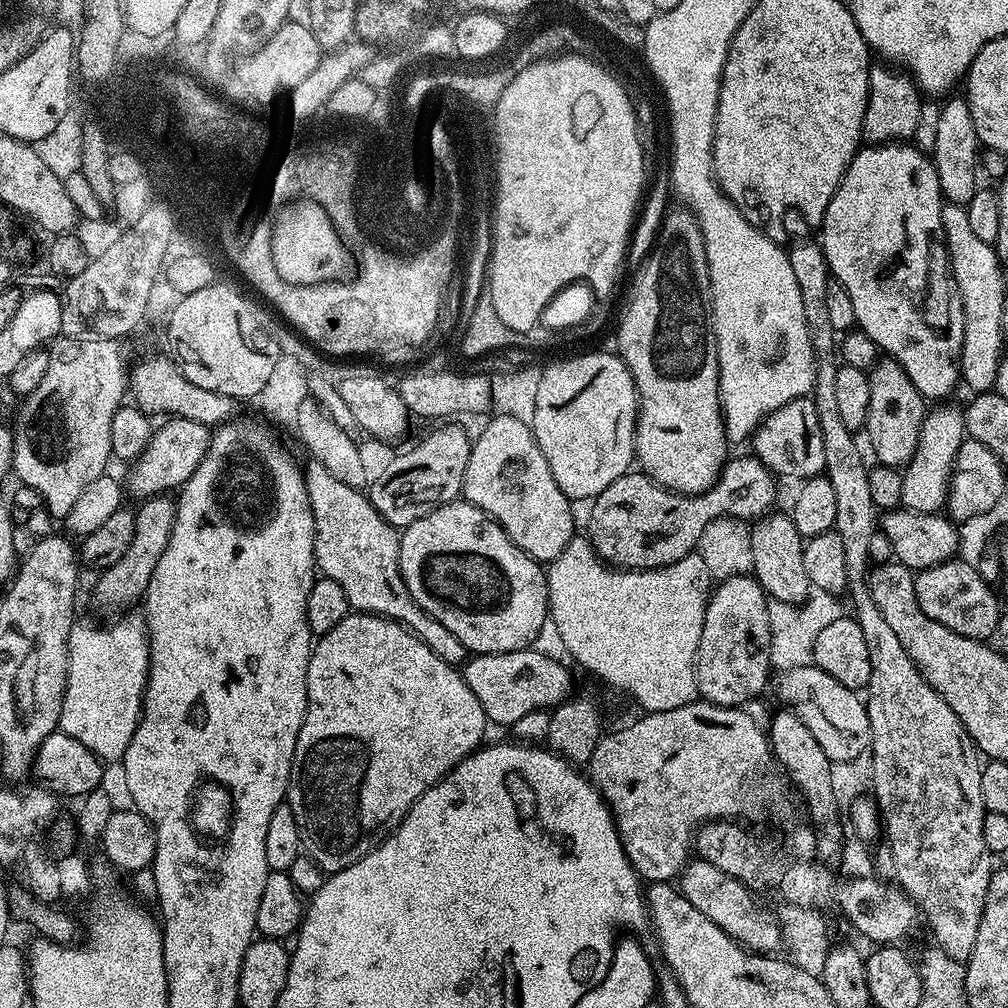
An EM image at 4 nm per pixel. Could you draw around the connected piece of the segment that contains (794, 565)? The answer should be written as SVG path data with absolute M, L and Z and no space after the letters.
M769 514L751 525L750 544L753 546L753 566L757 583L769 597L787 604L802 604L808 599L810 585L804 561L805 537L798 534L791 515Z

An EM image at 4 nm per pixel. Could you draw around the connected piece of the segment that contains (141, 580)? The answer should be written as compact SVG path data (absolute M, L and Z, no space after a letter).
M169 495L147 497L141 504L143 505L137 507L135 511L134 539L114 566L101 571L99 582L92 595L93 605L96 604L102 610L116 610L143 597L148 591L154 568L165 552L166 542L169 541L172 533L176 505Z

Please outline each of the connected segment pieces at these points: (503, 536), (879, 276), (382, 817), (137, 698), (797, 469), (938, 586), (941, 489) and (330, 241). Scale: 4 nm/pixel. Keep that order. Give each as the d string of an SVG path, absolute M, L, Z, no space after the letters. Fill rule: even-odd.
M463 498L451 500L449 504L444 504L441 508L434 509L433 512L418 518L418 522L414 522L410 527L400 532L400 573L414 598L414 602L418 602L418 606L422 606L422 610L426 610L438 622L442 622L442 626L446 626L446 630L450 630L450 634L454 634L454 638L458 638L458 642L466 645L469 653L472 654L485 656L486 654L498 654L499 652L525 651L534 644L536 635L542 629L543 623L550 619L548 611L548 578L541 561L522 551L508 537L506 530L502 530L502 526L498 521L490 519L481 508L469 504Z
M908 142L873 144L857 151L834 198L830 198L830 206L826 206L824 221L818 229L818 245L824 252L831 279L845 288L854 306L855 327L869 335L885 357L900 363L910 382L918 386L928 402L947 401L956 384L958 388L961 383L959 363L964 337L964 311L945 244L942 224L945 205L936 167L925 153ZM889 298L890 302L896 300L894 310L898 310L898 316L902 314L902 322L890 318Z
M353 611L334 630L319 637L312 645L312 657L308 663L308 711L304 713L304 721L298 734L298 742L292 759L292 769L288 779L288 795L286 802L294 814L294 822L298 822L300 843L303 851L312 857L313 862L325 873L331 874L358 862L367 852L371 852L377 844L392 832L404 820L404 816L430 786L451 772L458 762L465 760L471 752L481 747L484 727L489 727L488 716L482 710L482 702L474 698L474 690L466 686L463 675L453 665L442 662L430 646L426 646L408 631L397 620L387 620L384 616L371 616L369 612Z
M143 615L124 616L121 620L116 620L113 624L108 624L105 628L95 628L92 624L73 623L72 632L68 635L68 681L64 691L64 701L62 702L62 714L58 725L59 731L70 734L70 738L78 738L82 746L86 746L105 762L123 761L126 754L126 746L130 746L130 738L134 738L134 730L140 721L140 709L144 699L144 687L148 681L148 629L145 625Z
M811 399L791 400L786 406L774 410L756 427L750 437L751 444L756 459L761 460L777 477L793 476L796 482L803 482L809 476L824 472L826 450L822 447L822 426Z
M953 558L941 562L940 565L930 566L915 573L914 594L918 598L918 606L926 618L934 618L934 622L942 622L954 634L962 634L971 640L987 641L996 631L996 623L1002 613L1002 606L996 602L996 596L992 593L993 587L983 580L977 565L970 562Z
M944 402L927 413L918 434L918 446L910 462L902 469L900 503L912 512L939 513L948 503L948 479L952 477L952 463L966 439L964 408L953 402Z
M291 202L279 209L276 220L271 221L272 236L270 249L272 251L272 262L278 274L288 283L294 284L316 284L324 281L335 281L340 271L348 264L349 249L344 247L339 233L329 219L328 213L322 206L311 202Z

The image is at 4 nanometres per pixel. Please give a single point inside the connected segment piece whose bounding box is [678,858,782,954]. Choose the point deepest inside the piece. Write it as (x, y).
(732, 907)

